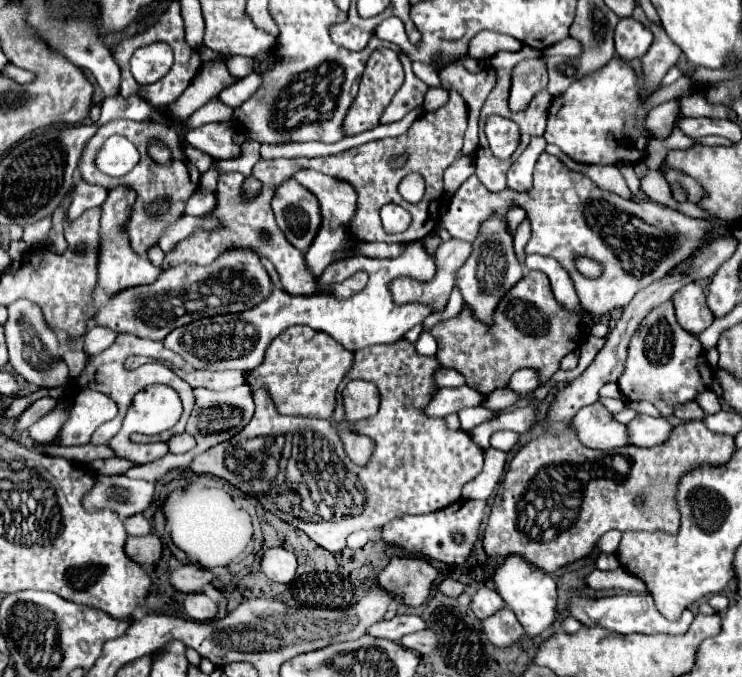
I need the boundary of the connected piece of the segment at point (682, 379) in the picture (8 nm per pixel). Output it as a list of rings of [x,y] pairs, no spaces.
[[[670,301],[652,309],[632,337],[624,373],[620,375],[618,385],[628,401],[650,401],[662,417],[672,417],[676,405],[696,401],[702,391],[712,389],[714,377],[702,343],[696,335],[678,325]]]

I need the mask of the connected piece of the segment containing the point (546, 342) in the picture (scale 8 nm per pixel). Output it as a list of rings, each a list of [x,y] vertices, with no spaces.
[[[542,271],[526,273],[502,299],[494,313],[494,323],[484,325],[472,317],[472,309],[464,309],[430,329],[438,341],[436,359],[444,367],[452,367],[466,377],[466,383],[482,395],[506,387],[514,371],[534,367],[540,371],[540,383],[546,383],[560,367],[560,359],[580,345],[580,319],[564,311],[550,289],[550,281]]]

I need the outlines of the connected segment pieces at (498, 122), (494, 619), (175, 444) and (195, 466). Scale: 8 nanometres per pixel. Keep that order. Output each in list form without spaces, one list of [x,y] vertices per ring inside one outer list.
[[[488,117],[485,123],[485,133],[492,153],[496,153],[496,157],[500,159],[508,159],[518,147],[520,131],[518,131],[518,125],[512,125],[510,119]]]
[[[508,607],[500,609],[500,613],[494,613],[492,617],[486,617],[482,621],[482,629],[486,637],[498,647],[508,647],[524,637],[522,625],[516,621],[516,615]]]
[[[182,433],[182,435],[174,435],[168,441],[168,445],[170,445],[172,453],[186,453],[186,451],[196,447],[196,439],[192,435],[188,435],[188,433]]]
[[[212,447],[206,453],[198,455],[194,459],[194,463],[192,463],[192,471],[196,471],[196,473],[212,473],[212,475],[226,473],[226,465],[222,461],[222,451],[220,449],[216,451],[216,447]]]

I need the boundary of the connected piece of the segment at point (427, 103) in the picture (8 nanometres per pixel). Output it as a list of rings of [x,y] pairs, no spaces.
[[[434,87],[428,89],[426,97],[424,97],[424,109],[426,111],[438,111],[444,103],[448,103],[448,91],[442,87]]]

